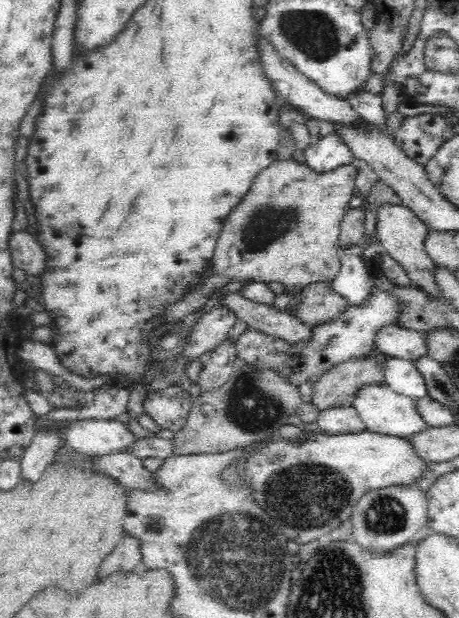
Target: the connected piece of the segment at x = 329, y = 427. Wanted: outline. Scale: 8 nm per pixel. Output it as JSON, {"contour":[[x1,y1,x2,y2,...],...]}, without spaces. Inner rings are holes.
{"contour":[[341,405,320,411,317,424,327,435,356,434,365,431,364,421,353,405]]}

